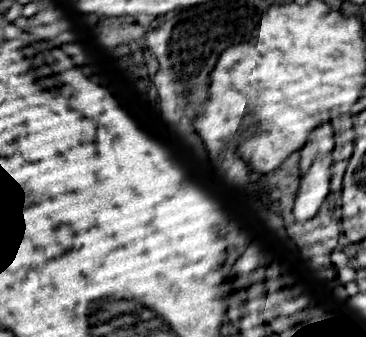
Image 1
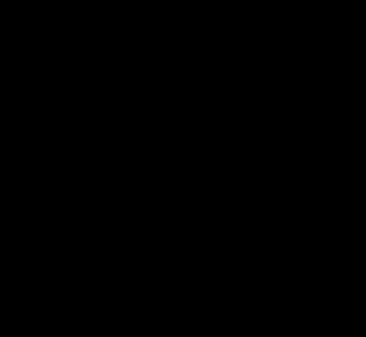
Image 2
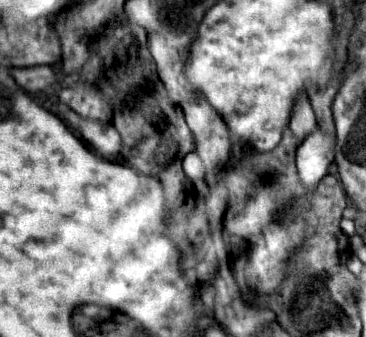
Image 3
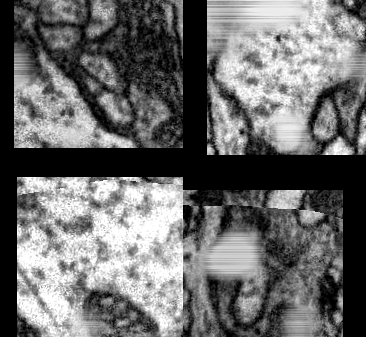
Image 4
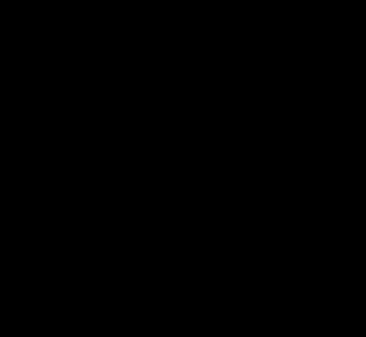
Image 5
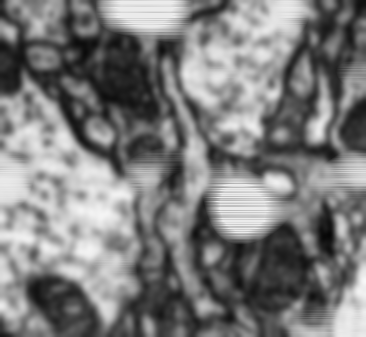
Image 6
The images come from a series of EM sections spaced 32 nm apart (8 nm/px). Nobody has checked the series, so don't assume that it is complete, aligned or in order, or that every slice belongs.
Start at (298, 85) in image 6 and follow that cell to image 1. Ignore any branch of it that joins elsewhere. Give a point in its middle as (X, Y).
(321, 146)

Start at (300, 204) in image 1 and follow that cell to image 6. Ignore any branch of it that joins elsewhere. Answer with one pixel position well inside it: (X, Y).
(316, 125)

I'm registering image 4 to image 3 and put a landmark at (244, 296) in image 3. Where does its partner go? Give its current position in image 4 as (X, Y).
(221, 328)

